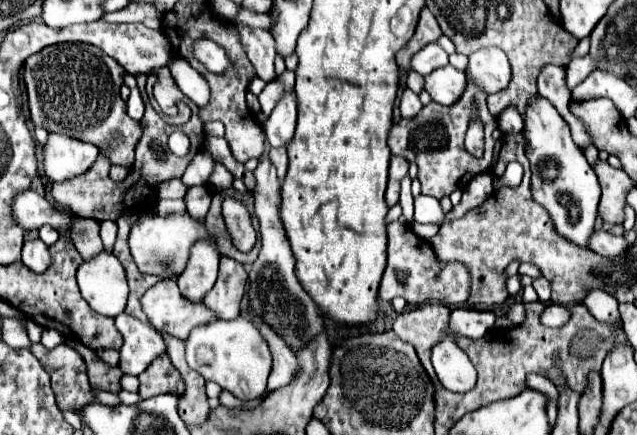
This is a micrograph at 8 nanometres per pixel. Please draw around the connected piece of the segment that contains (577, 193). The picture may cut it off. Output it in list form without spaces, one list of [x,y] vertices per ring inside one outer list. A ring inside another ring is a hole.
[[[541,95],[533,97],[525,109],[523,119],[523,137],[525,137],[525,153],[531,163],[531,185],[533,185],[533,199],[543,205],[559,235],[569,239],[571,243],[579,243],[581,247],[587,247],[589,237],[595,227],[597,219],[597,205],[601,197],[599,181],[593,171],[593,167],[587,163],[587,157],[583,149],[571,139],[571,131],[567,121],[557,113],[557,109],[545,101]],[[555,157],[559,165],[559,175],[555,179],[543,177],[543,161]]]

